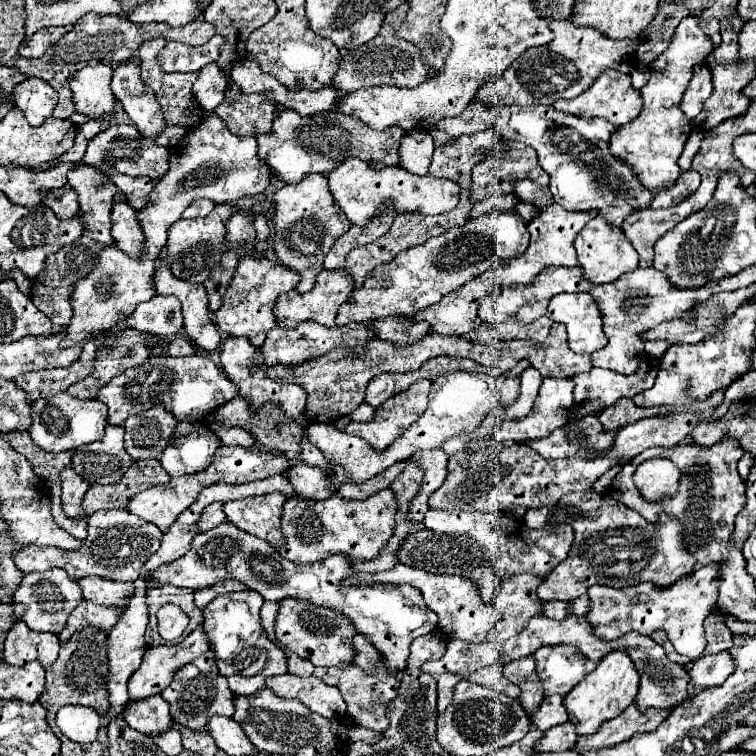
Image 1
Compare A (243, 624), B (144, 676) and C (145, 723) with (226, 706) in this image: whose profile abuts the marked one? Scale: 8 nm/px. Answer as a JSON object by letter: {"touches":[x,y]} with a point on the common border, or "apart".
{"A":{"touches":[221,673]},"B":{"touches":[181,667]},"C":{"touches":[168,707]}}

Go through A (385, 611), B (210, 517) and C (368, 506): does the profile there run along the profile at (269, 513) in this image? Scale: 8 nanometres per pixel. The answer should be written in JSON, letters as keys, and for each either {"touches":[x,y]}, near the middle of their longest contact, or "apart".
{"A":{"touches":[252,534]},"B":{"touches":[224,512]},"C":{"touches":[280,525]}}

